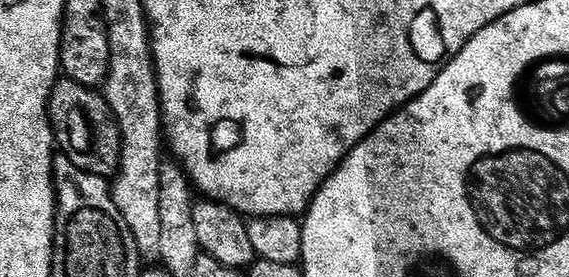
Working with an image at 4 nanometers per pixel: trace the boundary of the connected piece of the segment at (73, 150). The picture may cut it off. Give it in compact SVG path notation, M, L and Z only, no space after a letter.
M57 76L48 96L48 122L52 124L55 144L74 167L105 179L115 174L120 158L120 132L103 92L69 77Z

